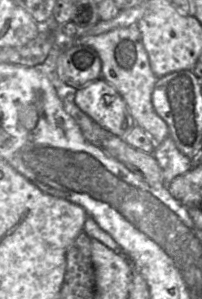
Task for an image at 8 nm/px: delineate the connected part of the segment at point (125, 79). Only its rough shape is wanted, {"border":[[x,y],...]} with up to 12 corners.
{"border":[[137,24],[97,36],[65,36],[93,47],[102,79],[123,97],[156,144],[170,136],[155,112],[158,78]]}

